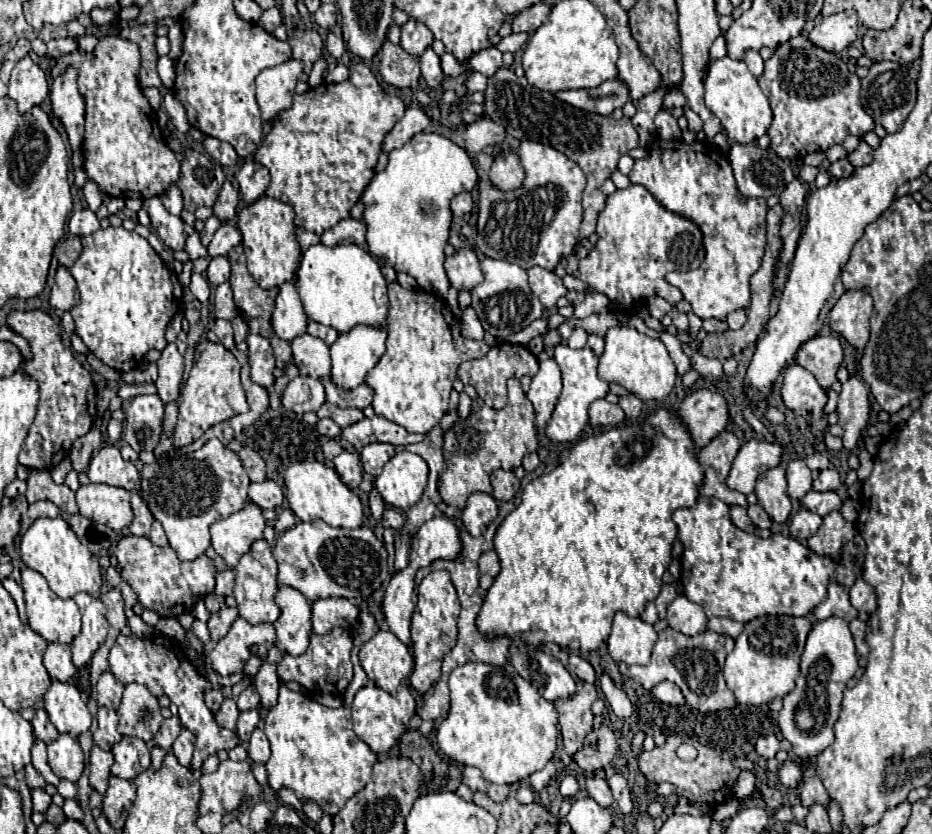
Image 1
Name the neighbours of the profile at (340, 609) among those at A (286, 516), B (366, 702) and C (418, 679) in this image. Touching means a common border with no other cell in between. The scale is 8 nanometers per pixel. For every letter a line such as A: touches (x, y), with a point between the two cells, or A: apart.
A: apart
B: apart
C: apart

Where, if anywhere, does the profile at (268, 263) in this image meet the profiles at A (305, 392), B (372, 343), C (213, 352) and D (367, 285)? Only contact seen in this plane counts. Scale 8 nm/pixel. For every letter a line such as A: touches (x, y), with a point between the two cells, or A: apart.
A: apart
B: apart
C: apart
D: touches (299, 264)

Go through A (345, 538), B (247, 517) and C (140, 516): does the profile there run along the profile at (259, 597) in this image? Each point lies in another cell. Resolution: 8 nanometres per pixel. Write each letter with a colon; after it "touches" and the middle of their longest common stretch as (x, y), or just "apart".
A: touches (276, 565)
B: touches (247, 551)
C: apart

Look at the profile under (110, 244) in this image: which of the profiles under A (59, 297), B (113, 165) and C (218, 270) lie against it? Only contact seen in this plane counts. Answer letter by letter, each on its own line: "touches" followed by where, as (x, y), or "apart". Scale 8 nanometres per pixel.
A: touches (76, 288)
B: apart
C: apart

